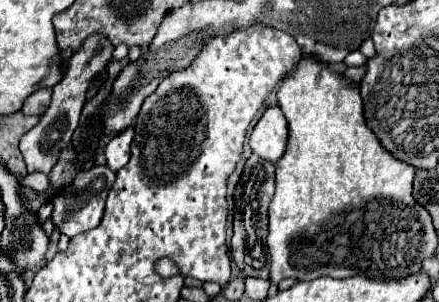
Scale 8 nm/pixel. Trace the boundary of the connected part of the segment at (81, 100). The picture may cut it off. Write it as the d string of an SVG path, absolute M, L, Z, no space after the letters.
M93 36L93 38L87 38L85 46L69 58L69 62L63 70L63 78L53 86L53 98L51 98L47 112L41 116L39 124L21 138L19 148L25 158L29 174L33 174L33 172L41 172L45 176L51 174L53 166L57 164L57 160L61 156L61 150L65 150L71 144L73 130L79 124L79 116L81 116L81 110L85 104L85 94L87 94L89 82L95 74L105 70L105 64L111 60L111 52L113 52L113 46L105 38Z

